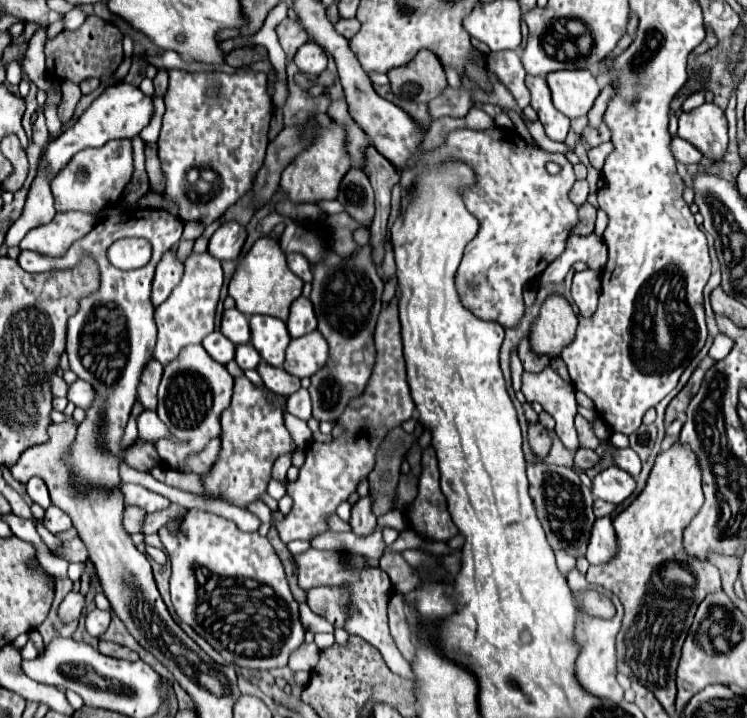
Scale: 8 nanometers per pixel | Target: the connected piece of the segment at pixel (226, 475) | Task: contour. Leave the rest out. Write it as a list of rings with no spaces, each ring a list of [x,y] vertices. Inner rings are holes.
[[[245,376],[235,378],[231,406],[221,416],[221,452],[217,464],[213,466],[213,472],[203,478],[205,486],[211,492],[217,492],[223,496],[223,500],[245,508],[249,502],[257,500],[257,496],[267,490],[273,462],[279,456],[295,450],[295,442],[283,424],[283,412],[283,396],[277,396],[267,388],[255,386]]]

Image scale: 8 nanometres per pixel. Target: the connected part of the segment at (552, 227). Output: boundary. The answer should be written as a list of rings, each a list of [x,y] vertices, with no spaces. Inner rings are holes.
[[[463,128],[463,130],[449,132],[447,142],[441,148],[435,148],[435,150],[421,156],[421,164],[415,166],[413,170],[409,170],[401,178],[403,192],[407,192],[411,188],[413,178],[417,178],[417,172],[421,172],[425,168],[425,164],[427,164],[427,168],[433,168],[439,162],[449,160],[449,158],[471,162],[471,166],[477,172],[477,184],[467,188],[463,194],[467,210],[479,220],[479,232],[465,246],[463,262],[457,270],[455,280],[457,280],[457,290],[459,290],[461,302],[465,308],[473,310],[475,316],[495,320],[501,326],[511,328],[521,320],[521,316],[525,312],[523,294],[521,294],[523,284],[527,280],[539,278],[541,272],[563,252],[565,240],[567,240],[567,236],[571,236],[573,224],[577,224],[577,206],[567,196],[573,182],[575,182],[573,166],[563,154],[551,154],[551,152],[527,146],[527,142],[515,130],[509,130],[509,128],[491,128],[491,130]],[[547,162],[559,164],[561,166],[559,174],[551,176],[545,168]]]

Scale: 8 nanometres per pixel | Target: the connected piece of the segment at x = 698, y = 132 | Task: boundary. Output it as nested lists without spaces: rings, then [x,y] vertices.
[[[701,104],[679,116],[677,136],[693,144],[705,158],[719,162],[727,152],[727,118],[715,104]]]

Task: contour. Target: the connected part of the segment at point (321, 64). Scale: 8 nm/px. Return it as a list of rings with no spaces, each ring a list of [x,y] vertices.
[[[307,42],[307,44],[303,44],[303,46],[297,50],[293,62],[297,64],[297,68],[299,68],[301,72],[305,72],[305,74],[315,74],[315,76],[317,76],[317,74],[321,74],[321,72],[327,68],[327,54],[325,54],[325,50],[323,50],[321,46],[317,46],[315,42]]]

